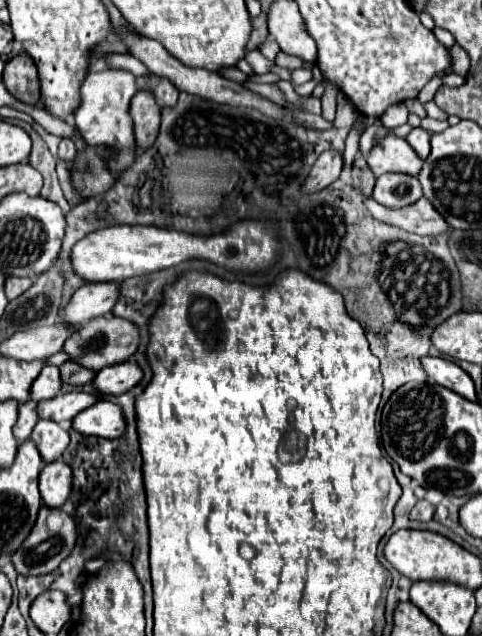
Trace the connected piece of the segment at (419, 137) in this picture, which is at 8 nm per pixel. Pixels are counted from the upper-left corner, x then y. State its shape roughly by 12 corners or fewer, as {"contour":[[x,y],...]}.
{"contour":[[413,128],[407,134],[409,146],[425,160],[429,156],[429,132]]}

